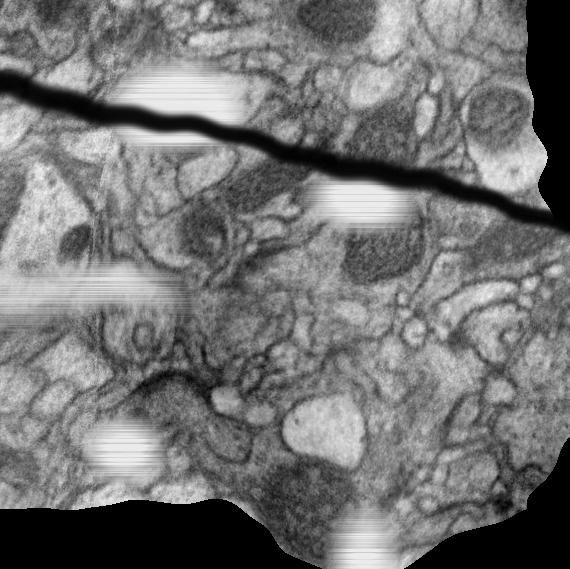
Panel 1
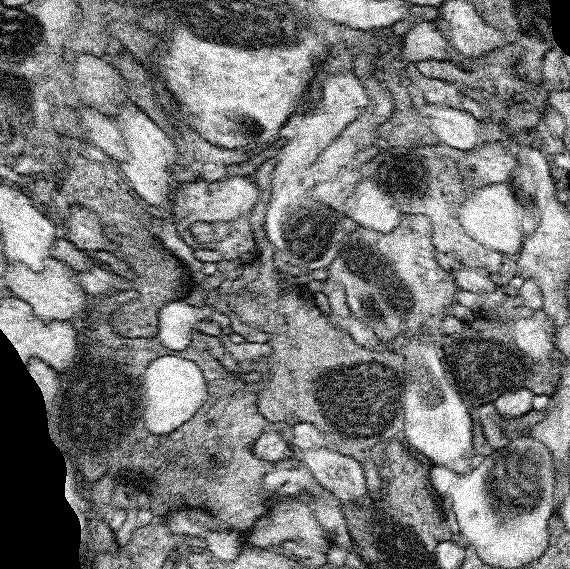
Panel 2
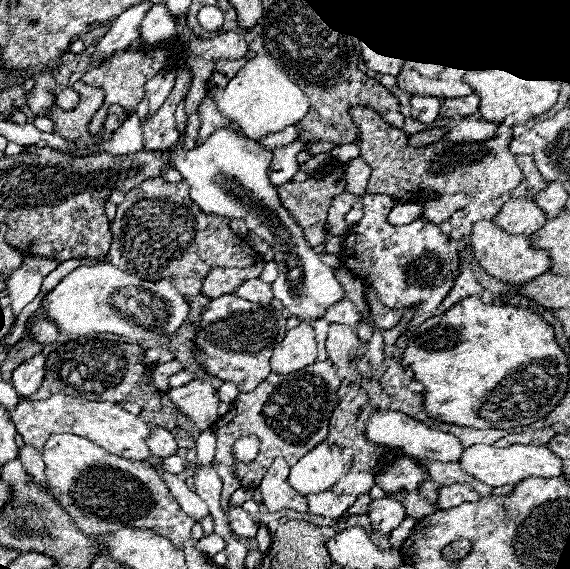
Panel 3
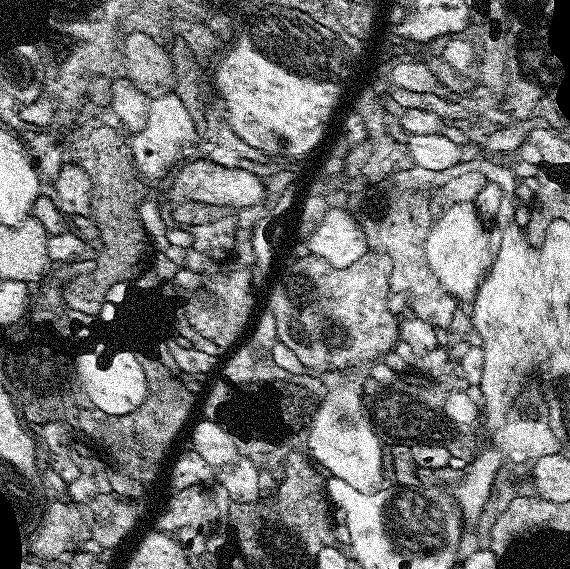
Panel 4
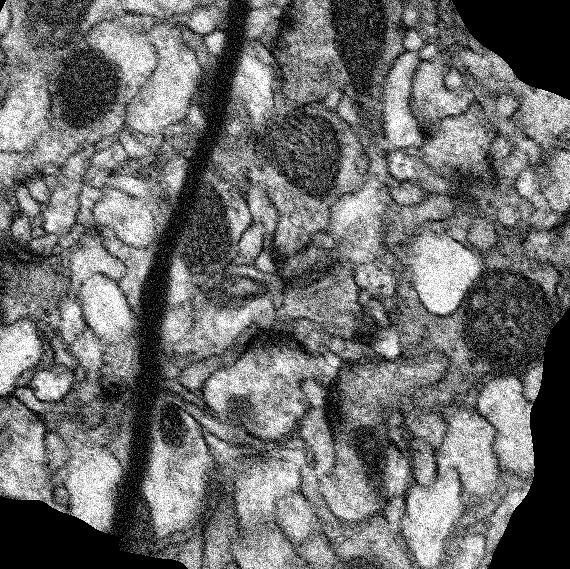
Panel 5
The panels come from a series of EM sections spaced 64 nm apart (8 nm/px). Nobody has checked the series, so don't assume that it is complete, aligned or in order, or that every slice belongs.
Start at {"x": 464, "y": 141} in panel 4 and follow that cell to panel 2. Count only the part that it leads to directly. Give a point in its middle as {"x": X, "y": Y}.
{"x": 468, "y": 105}

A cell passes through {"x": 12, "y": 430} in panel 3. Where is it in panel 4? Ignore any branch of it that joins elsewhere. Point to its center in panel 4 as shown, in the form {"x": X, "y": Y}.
{"x": 562, "y": 480}

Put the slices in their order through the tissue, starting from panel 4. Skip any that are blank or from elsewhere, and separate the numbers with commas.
4, 2, 1, 5, 3

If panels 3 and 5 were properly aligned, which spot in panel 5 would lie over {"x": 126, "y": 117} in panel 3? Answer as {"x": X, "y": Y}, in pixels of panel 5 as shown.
{"x": 424, "y": 134}

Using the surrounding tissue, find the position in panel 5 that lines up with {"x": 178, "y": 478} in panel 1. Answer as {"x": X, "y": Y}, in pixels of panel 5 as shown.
{"x": 441, "y": 431}

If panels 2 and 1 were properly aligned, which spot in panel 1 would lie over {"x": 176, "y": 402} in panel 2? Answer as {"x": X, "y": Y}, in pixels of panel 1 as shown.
{"x": 340, "y": 431}

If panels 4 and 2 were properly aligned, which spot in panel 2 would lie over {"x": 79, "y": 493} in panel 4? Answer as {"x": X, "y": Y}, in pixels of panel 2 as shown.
{"x": 125, "y": 535}

